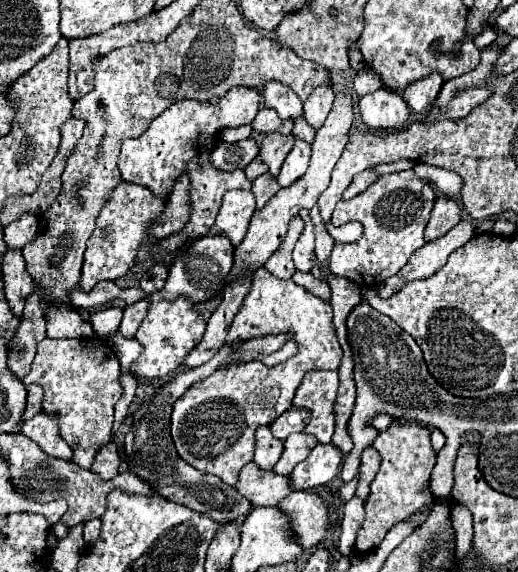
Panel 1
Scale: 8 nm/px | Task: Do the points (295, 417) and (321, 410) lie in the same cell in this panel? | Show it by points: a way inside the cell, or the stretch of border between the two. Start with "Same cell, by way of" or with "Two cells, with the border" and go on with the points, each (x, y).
Two cells, with the border (293, 405), (299, 406), (300, 408), (306, 408), (306, 410), (309, 410), (311, 412), (309, 424), (308, 426), (306, 426), (306, 429), (304, 431)

